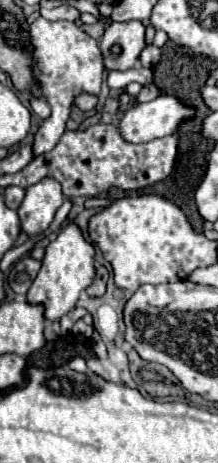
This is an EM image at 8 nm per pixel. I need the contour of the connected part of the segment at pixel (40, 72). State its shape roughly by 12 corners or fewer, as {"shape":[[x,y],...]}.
{"shape":[[73,22],[31,24],[39,90],[53,110],[33,158],[63,136],[73,98],[99,94],[103,58]]}

